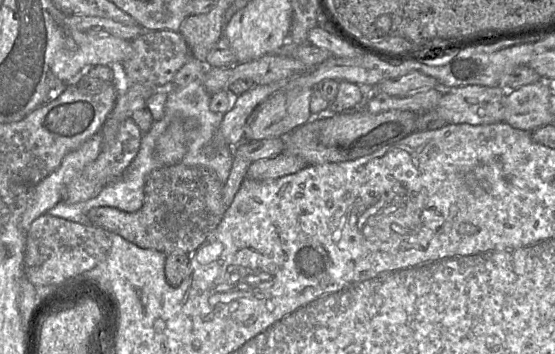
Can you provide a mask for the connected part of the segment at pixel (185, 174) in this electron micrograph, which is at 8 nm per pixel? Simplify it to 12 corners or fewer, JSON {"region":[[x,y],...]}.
{"region":[[213,170],[148,175],[138,211],[96,207],[91,225],[141,248],[192,255],[223,217]]}

